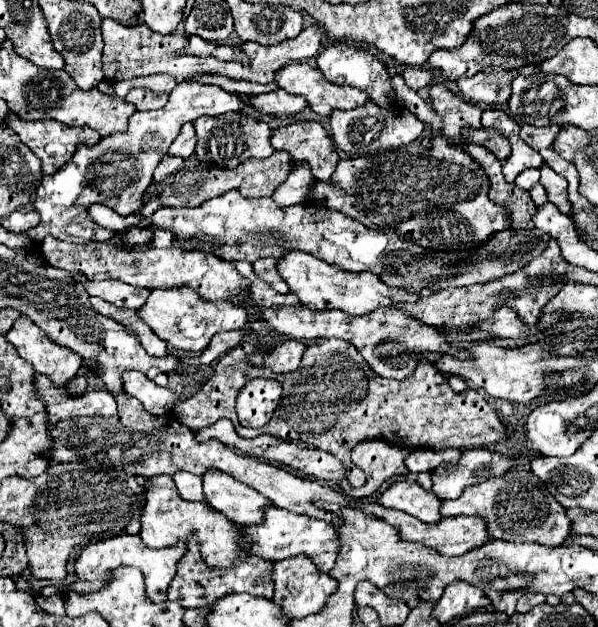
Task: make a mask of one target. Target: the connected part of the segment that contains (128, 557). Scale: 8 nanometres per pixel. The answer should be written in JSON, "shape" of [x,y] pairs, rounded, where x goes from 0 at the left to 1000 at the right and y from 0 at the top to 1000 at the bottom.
{"shape":[[[204,850],[184,860],[154,866],[137,879],[137,885],[127,895],[127,914],[124,914],[127,923],[114,933],[114,939],[127,946],[154,946],[154,939],[171,939],[174,933],[181,933],[181,927],[187,923],[187,914],[197,904],[231,904],[244,927],[247,955],[254,962],[271,962],[278,955],[278,939],[294,917],[294,898],[308,882],[311,882],[308,866],[298,866],[278,876],[251,876],[234,863],[234,856],[214,856],[214,850]]]}

